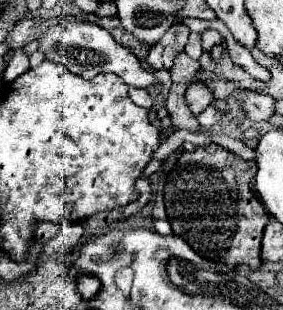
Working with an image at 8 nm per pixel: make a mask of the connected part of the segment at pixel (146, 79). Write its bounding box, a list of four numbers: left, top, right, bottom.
[37,19,157,89]

